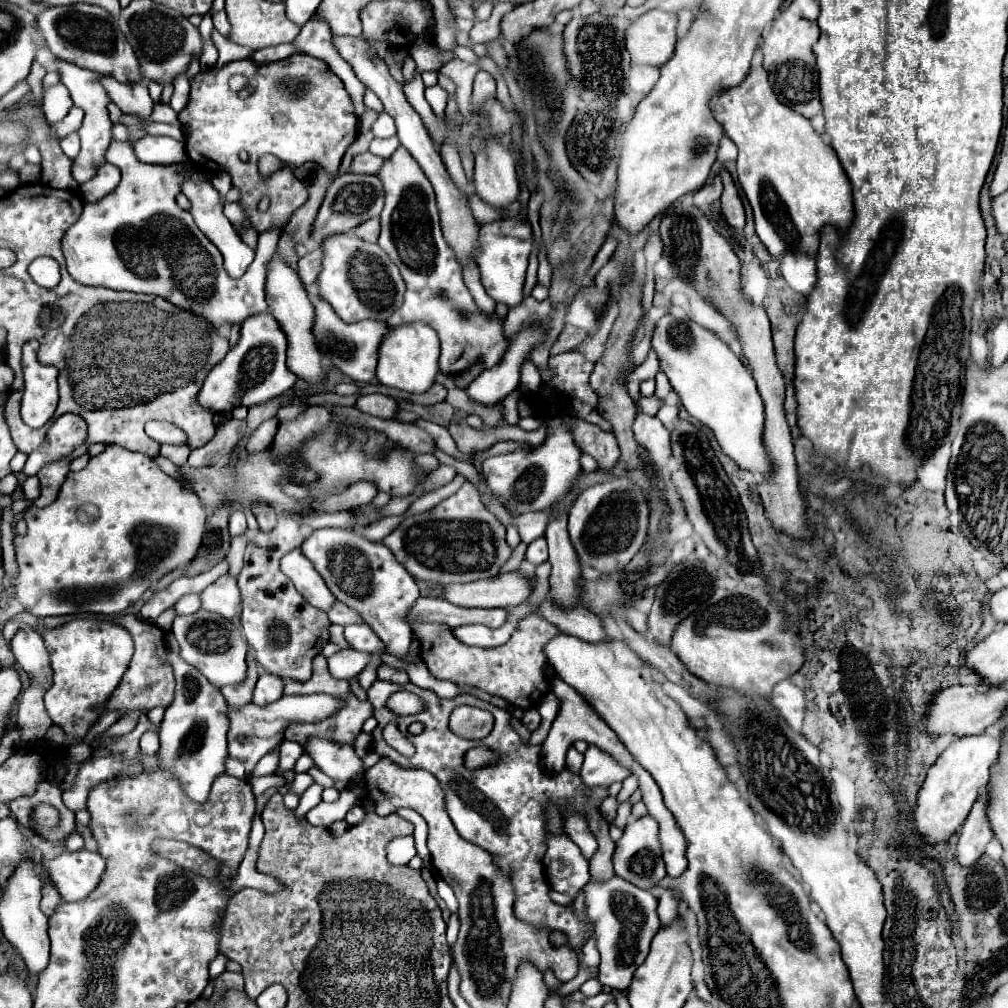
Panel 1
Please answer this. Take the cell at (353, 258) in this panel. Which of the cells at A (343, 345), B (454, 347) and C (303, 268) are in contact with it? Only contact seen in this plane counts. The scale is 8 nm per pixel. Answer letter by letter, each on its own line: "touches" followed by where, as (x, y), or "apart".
A: touches (341, 317)
B: touches (400, 275)
C: touches (321, 265)

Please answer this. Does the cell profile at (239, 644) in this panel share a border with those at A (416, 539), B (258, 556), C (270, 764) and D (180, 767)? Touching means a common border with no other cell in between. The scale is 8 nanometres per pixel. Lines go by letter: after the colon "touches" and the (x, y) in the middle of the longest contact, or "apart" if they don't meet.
A: apart
B: touches (242, 633)
C: apart
D: touches (198, 671)

